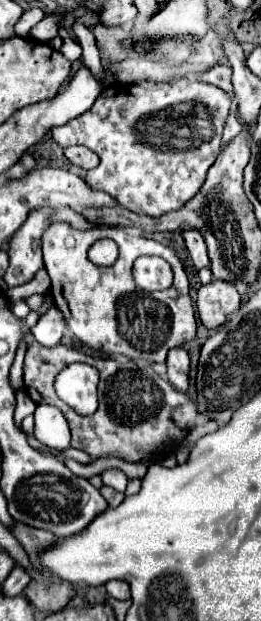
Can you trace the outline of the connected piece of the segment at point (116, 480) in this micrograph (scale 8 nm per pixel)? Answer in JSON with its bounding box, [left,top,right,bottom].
[101,469,129,491]

